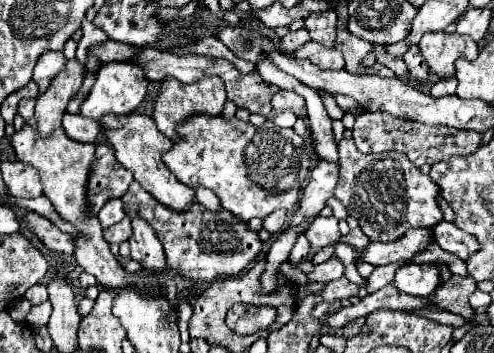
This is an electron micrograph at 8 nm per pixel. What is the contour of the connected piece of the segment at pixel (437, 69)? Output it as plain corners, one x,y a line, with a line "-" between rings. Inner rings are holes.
428,31
418,47
430,71
440,79
454,75
454,61
458,57
466,57
468,61
478,57
478,45
468,35
458,33

